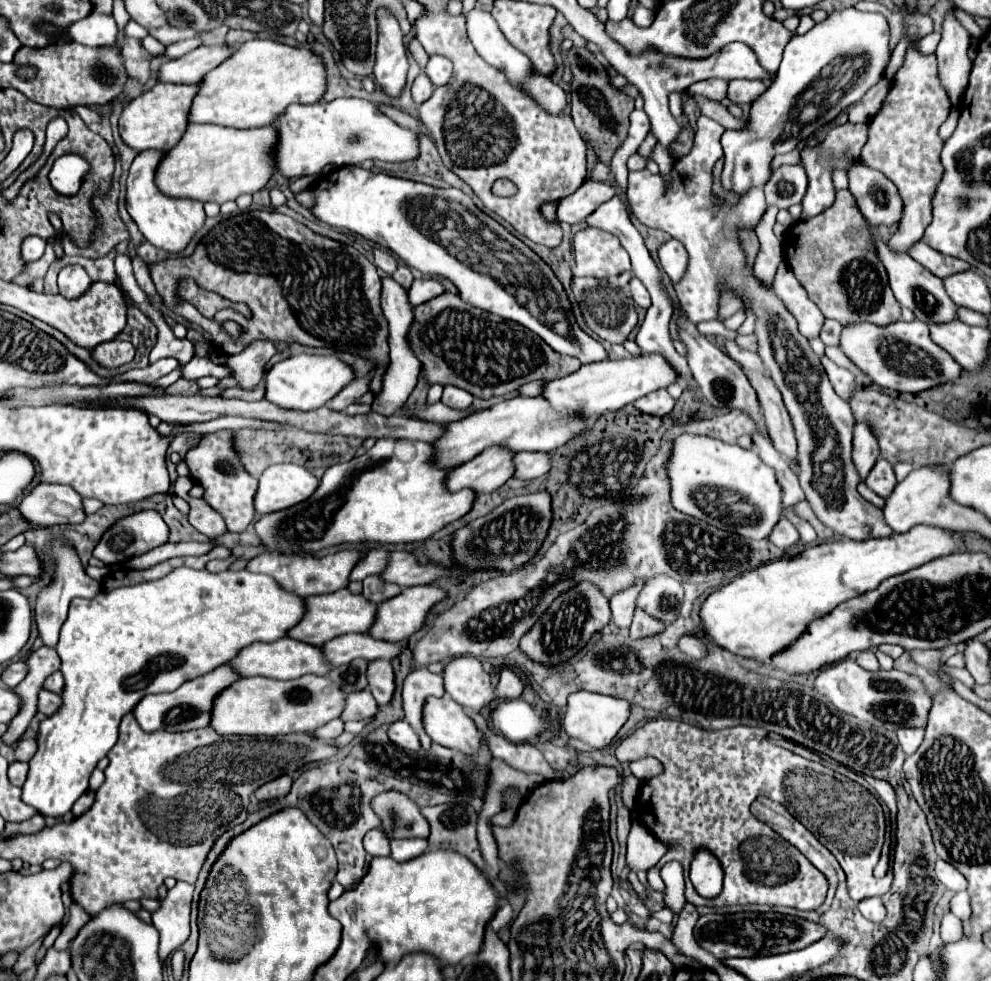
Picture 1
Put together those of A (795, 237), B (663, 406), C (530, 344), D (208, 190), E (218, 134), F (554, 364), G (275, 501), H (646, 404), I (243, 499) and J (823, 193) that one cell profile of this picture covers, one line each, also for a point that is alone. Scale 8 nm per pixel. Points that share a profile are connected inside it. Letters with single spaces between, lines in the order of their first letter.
A
B H
C F
D E
G
I
J

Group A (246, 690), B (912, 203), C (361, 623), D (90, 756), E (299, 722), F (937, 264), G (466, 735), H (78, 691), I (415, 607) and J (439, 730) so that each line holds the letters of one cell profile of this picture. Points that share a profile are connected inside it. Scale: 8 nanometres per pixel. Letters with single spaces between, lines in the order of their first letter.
A E
B
C
D H
F
G J
I

